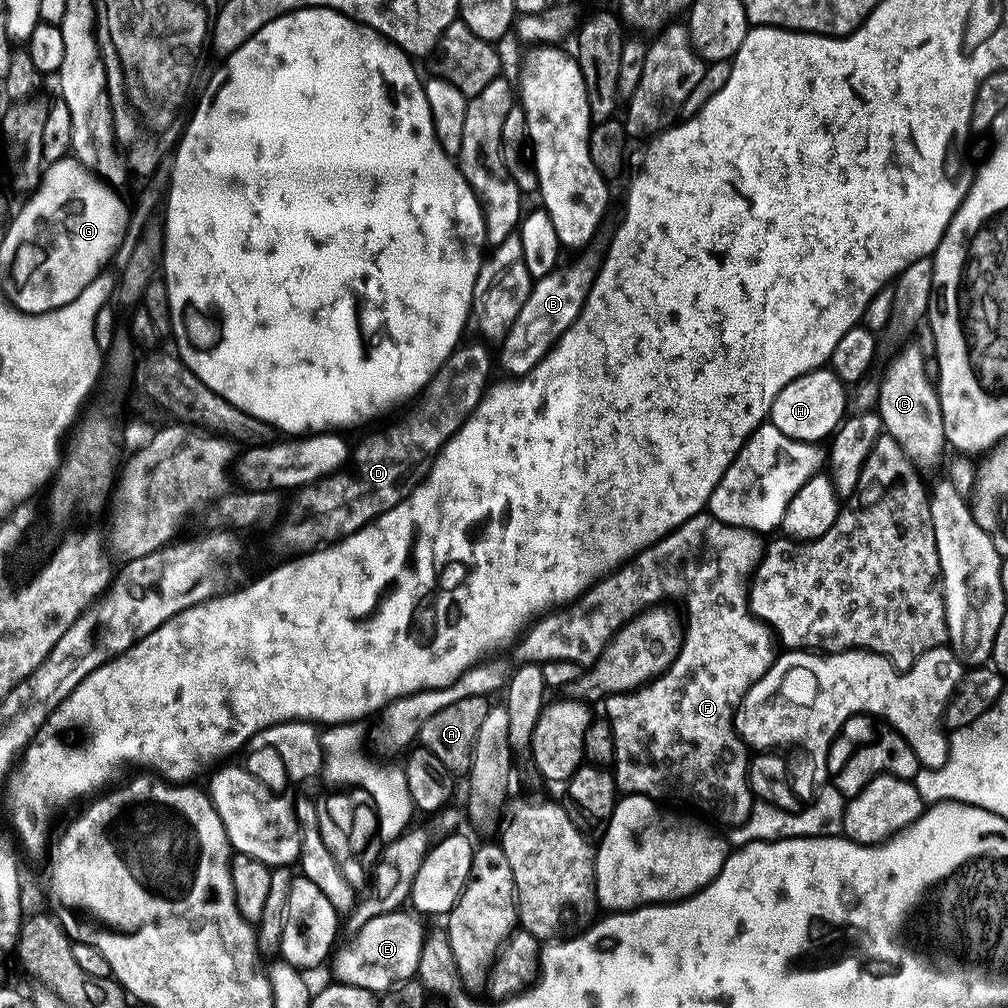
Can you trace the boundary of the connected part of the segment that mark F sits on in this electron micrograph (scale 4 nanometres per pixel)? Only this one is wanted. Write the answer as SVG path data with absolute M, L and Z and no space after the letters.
M710 514L690 518L649 548L642 549L627 564L602 577L575 602L539 617L515 641L517 661L572 660L588 666L600 655L616 629L636 613L663 601L660 599L667 592L684 592L688 620L686 616L684 640L672 665L656 679L631 692L614 693L602 704L603 715L614 734L614 775L621 793L649 796L657 802L677 800L721 820L725 826L739 826L747 821L754 803L752 787L748 784L750 749L736 732L734 721L744 695L758 678L762 678L762 674L766 674L766 670L770 670L778 655L772 629L763 624L748 606L750 577L764 557L766 547L765 541L760 540L763 540L761 533L730 526Z

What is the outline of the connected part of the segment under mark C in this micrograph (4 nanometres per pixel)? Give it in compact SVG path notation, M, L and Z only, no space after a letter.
M908 344L888 364L884 372L884 381L878 384L878 415L883 431L898 446L902 446L902 454L910 460L916 470L932 468L940 460L940 455L946 449L944 438L944 419L940 410L940 398L936 395L935 385L930 379L930 368L924 365L924 352L916 344Z

